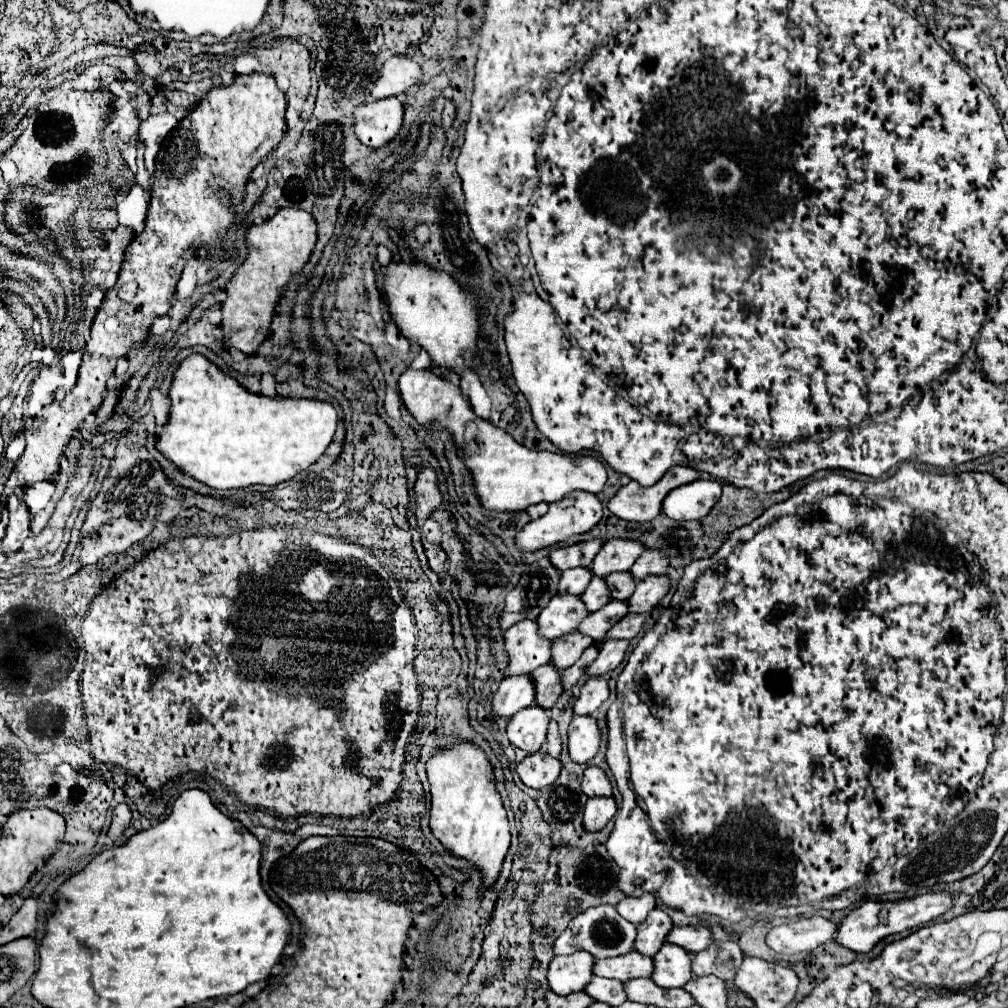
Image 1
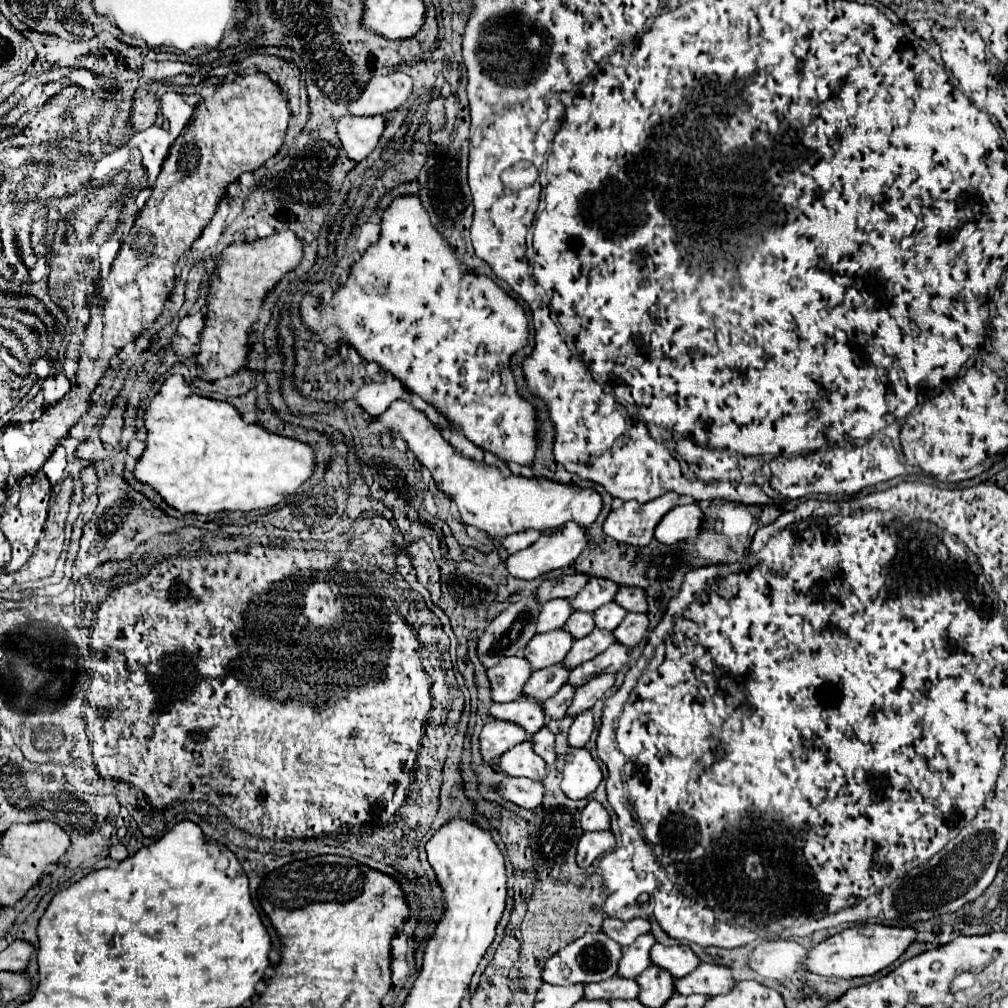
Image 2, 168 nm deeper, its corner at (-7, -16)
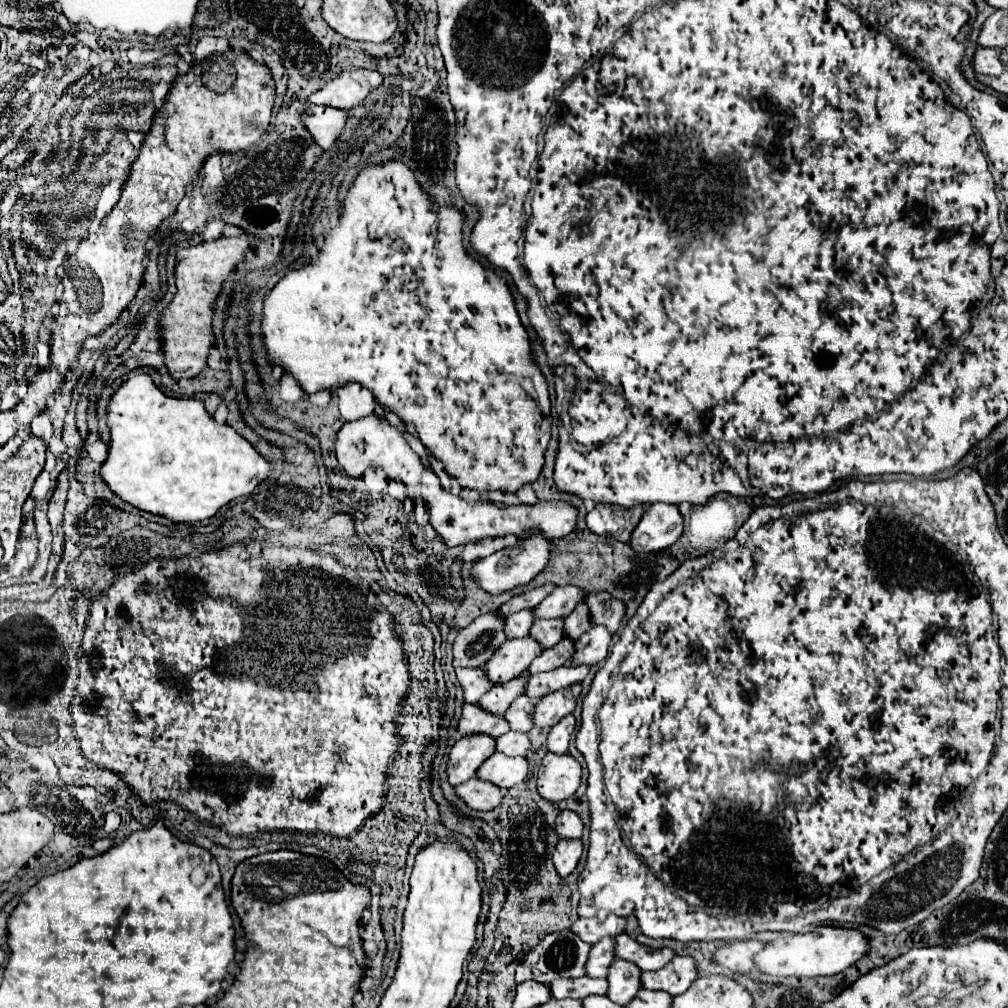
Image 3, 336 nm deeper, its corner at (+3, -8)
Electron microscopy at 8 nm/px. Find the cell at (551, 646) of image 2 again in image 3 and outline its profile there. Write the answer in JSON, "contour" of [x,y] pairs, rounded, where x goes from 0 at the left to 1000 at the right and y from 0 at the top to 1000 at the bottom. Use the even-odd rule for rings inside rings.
{"contour":[[[514,633],[514,635],[502,635],[490,649],[488,653],[480,659],[480,667],[488,679],[500,679],[508,673],[514,673],[524,665],[526,657],[536,651],[538,643],[536,639],[528,633]]]}

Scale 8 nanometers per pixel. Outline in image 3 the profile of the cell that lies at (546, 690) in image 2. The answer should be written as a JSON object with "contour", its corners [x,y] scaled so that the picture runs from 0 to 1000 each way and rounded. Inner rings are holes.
{"contour":[[[524,667],[508,677],[502,677],[502,679],[494,679],[490,681],[486,687],[482,687],[472,698],[476,702],[480,702],[482,706],[486,708],[492,708],[492,710],[498,710],[504,700],[508,698],[510,692],[518,690],[520,688],[520,679],[522,679],[522,673],[524,673]]]}

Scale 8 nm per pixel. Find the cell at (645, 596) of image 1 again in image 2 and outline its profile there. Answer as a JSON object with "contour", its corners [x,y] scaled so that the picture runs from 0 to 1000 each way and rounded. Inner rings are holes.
{"contour":[[[623,607],[621,613],[617,615],[617,619],[609,625],[609,631],[619,641],[631,641],[639,633],[643,619],[645,619],[643,607],[635,607],[635,609]]]}

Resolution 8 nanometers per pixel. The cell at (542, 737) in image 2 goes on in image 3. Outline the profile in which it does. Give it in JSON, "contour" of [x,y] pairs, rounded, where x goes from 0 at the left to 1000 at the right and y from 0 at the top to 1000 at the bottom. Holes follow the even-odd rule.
{"contour":[[[502,726],[492,734],[492,746],[498,746],[502,750],[522,750],[524,742],[526,742],[524,730],[516,726]]]}

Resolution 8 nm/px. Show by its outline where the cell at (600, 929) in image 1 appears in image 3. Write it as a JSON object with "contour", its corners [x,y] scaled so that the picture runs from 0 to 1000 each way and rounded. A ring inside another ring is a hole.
{"contour":[[[563,923],[548,925],[544,927],[534,938],[526,942],[526,946],[520,950],[520,954],[512,962],[512,976],[518,976],[522,972],[530,972],[536,976],[546,976],[552,970],[573,970],[579,968],[579,956],[583,952],[585,937],[577,935],[573,929],[569,929]]]}

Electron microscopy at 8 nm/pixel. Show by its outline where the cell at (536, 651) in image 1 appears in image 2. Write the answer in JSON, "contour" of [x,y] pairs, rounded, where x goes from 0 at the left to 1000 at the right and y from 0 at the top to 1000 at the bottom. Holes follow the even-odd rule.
{"contour":[[[518,649],[496,655],[490,663],[484,663],[484,673],[488,677],[488,694],[506,696],[518,688],[522,675],[528,671],[530,663],[522,659]]]}

